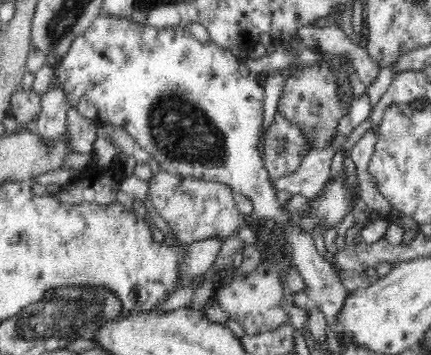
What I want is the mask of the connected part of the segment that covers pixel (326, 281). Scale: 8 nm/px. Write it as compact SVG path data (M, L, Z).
M292 228L292 230L288 230L286 239L288 239L290 245L292 245L292 263L295 265L295 270L297 270L299 276L301 276L304 279L304 283L306 283L308 298L316 303L317 307L324 313L328 323L335 322L339 310L345 303L348 290L342 285L332 265L320 255L318 248L314 246L314 242L307 236L306 232L303 232L301 228Z

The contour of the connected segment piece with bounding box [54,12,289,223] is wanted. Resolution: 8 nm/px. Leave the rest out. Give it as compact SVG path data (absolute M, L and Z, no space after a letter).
M100 12L99 15L91 22L89 27L86 27L86 30L78 35L71 42L67 53L59 60L58 64L54 67L55 75L58 77L58 80L62 83L64 87L64 95L66 95L66 100L69 103L70 108L76 109L84 118L93 119L100 122L110 122L116 128L126 130L134 140L142 147L142 149L146 150L146 152L152 155L154 162L157 162L160 170L162 171L170 171L172 173L180 174L180 175L194 175L194 178L202 178L202 179L216 179L216 181L221 183L226 183L226 185L230 186L234 192L239 192L240 194L252 199L253 212L251 215L251 219L259 219L259 218L270 218L274 219L274 221L284 222L287 219L287 214L289 213L286 207L281 206L280 198L282 197L281 193L278 192L273 187L273 181L270 180L269 174L263 166L263 160L261 157L260 151L260 134L262 134L262 120L263 120L263 98L264 98L264 82L265 77L262 73L252 73L249 71L248 67L244 65L244 58L236 58L232 53L231 49L221 48L217 44L214 44L211 39L206 43L202 43L189 32L188 27L186 26L172 26L169 28L156 28L150 25L141 25L140 23L136 23L129 19L124 19L122 17L114 17L109 15L108 13Z

